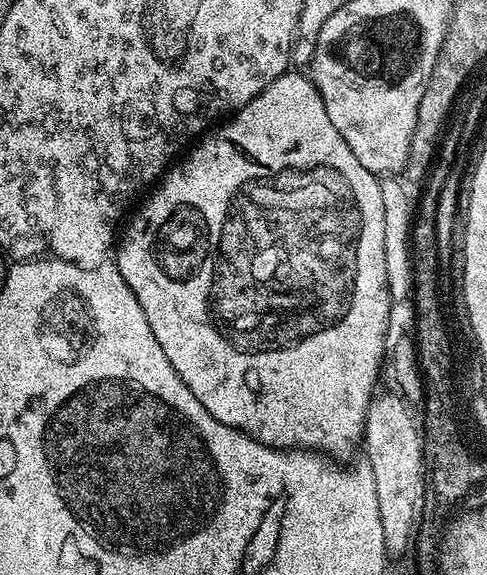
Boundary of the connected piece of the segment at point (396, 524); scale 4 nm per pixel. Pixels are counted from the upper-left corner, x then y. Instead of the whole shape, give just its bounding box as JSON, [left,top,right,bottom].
[362,391,426,558]

